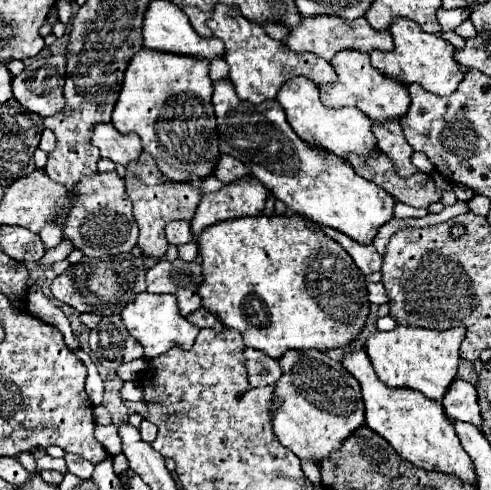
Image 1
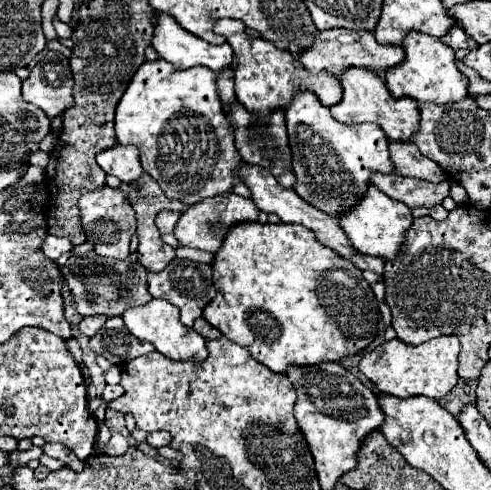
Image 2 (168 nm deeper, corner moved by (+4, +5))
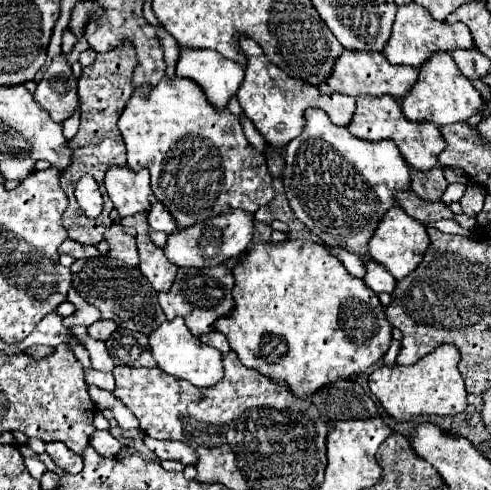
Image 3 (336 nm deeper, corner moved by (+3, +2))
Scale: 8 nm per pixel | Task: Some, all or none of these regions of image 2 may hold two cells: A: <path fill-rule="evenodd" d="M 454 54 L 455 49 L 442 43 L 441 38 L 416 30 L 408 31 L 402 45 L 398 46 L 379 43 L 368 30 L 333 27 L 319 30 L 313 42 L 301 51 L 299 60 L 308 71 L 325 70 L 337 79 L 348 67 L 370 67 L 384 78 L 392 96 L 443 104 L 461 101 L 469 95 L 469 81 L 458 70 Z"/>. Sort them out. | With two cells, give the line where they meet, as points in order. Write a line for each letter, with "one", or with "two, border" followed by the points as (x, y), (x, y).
A: two, border (401, 46), (403, 58), (396, 65), (390, 66), (383, 73), (383, 76)

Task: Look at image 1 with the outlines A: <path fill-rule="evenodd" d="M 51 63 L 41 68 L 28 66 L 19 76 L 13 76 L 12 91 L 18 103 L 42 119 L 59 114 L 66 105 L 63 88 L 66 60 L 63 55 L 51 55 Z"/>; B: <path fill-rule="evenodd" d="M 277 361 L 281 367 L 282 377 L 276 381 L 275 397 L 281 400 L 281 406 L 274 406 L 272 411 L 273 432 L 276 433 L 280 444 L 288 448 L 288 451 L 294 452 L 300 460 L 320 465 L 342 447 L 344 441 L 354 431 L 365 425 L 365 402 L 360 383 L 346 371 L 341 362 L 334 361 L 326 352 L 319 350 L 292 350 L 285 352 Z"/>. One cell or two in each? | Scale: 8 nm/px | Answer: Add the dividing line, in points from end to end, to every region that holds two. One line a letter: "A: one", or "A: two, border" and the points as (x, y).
A: one
B: one

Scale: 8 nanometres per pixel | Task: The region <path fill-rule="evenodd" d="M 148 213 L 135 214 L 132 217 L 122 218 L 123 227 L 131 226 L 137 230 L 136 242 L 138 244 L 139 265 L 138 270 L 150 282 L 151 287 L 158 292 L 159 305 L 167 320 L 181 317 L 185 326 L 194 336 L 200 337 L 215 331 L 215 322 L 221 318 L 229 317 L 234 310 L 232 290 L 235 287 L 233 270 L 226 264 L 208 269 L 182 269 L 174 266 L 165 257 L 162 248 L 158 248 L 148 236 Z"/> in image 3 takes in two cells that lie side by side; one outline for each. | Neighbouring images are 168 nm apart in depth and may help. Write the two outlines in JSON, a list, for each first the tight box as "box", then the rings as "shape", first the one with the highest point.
[{"box":[120,213,178,293],"shape":[[[140,213],[132,217],[122,218],[120,224],[123,227],[131,226],[137,230],[136,242],[140,259],[138,270],[156,292],[168,293],[172,289],[178,266],[169,262],[162,248],[158,248],[149,239],[147,215],[148,213]]]},{"box":[158,264,235,337],"shape":[[[226,264],[208,269],[182,269],[178,272],[168,293],[158,293],[159,305],[167,320],[181,317],[194,336],[200,337],[215,331],[215,322],[229,317],[234,310],[232,290],[235,287],[233,270]]]}]

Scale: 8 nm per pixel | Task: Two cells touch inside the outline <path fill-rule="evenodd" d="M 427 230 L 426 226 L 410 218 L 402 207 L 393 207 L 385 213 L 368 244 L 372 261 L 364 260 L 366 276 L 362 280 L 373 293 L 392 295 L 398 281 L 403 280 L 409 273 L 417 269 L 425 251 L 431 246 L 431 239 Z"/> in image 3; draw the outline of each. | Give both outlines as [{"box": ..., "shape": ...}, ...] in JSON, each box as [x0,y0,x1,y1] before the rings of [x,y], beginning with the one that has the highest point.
[{"box":[368,207,431,280],"shape":[[[402,207],[389,209],[368,244],[372,261],[384,266],[395,280],[403,280],[409,273],[417,269],[425,251],[431,246],[427,230],[426,226],[410,218]]]},{"box":[362,260,398,295],"shape":[[[364,260],[364,266],[366,267],[366,276],[362,280],[366,286],[378,295],[382,293],[392,295],[398,280],[395,280],[384,266],[375,261]]]}]

